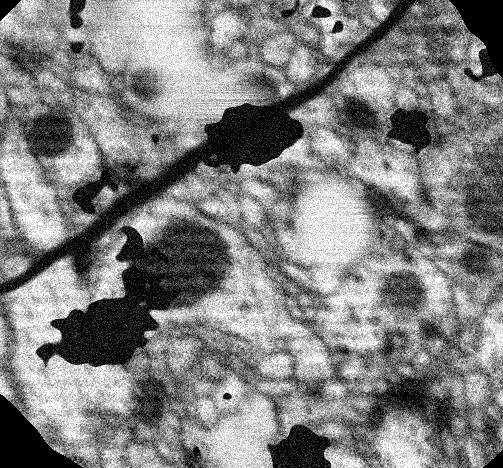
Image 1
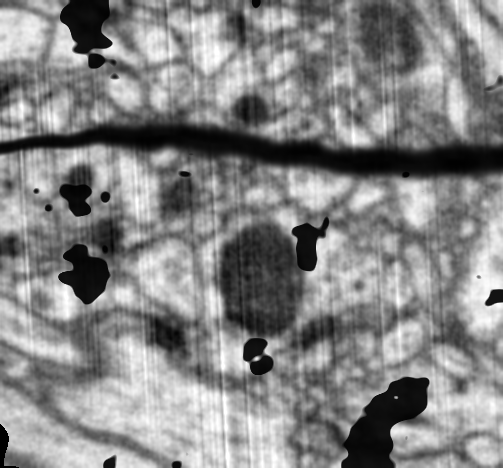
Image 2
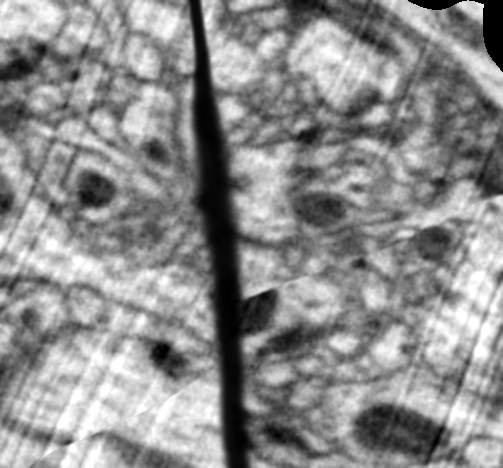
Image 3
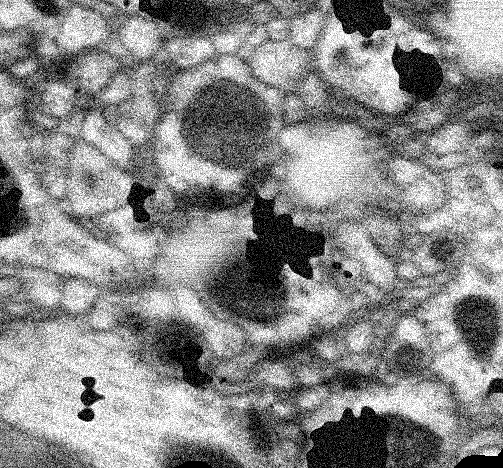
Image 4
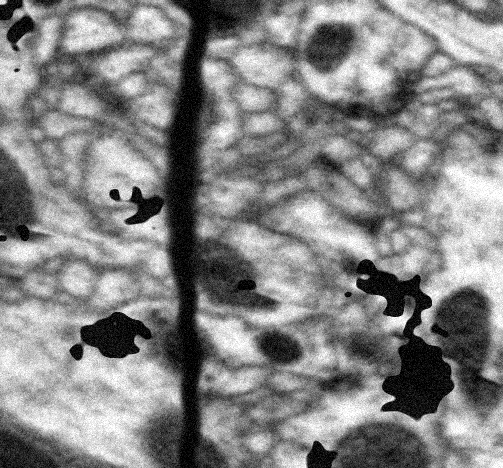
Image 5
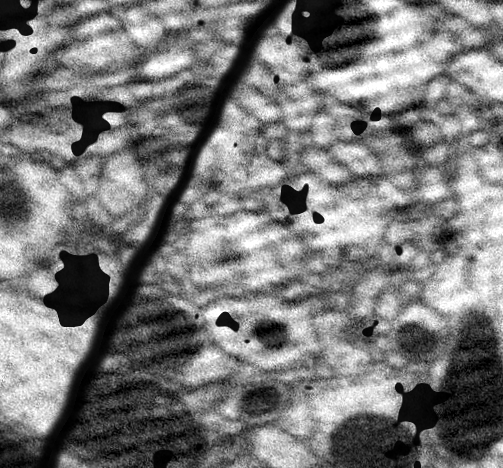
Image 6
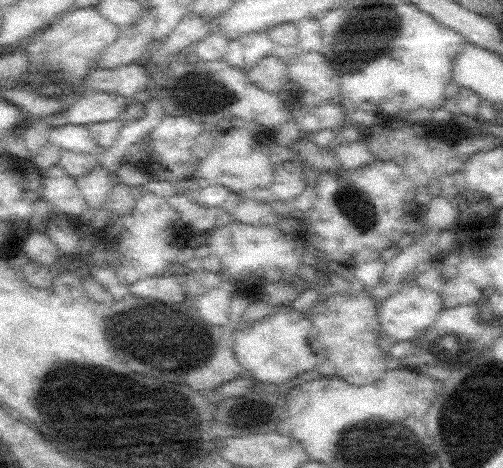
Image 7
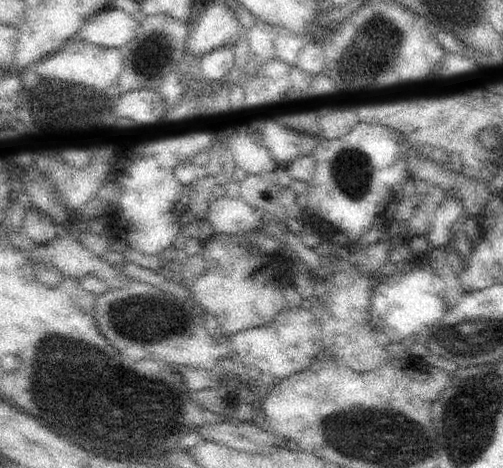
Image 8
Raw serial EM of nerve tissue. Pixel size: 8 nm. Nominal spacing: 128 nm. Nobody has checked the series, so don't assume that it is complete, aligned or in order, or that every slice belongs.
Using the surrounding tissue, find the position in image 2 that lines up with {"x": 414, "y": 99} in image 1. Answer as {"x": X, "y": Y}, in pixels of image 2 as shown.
{"x": 266, "y": 49}

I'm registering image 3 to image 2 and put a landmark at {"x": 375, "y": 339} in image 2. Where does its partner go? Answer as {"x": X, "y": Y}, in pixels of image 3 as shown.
{"x": 353, "y": 348}

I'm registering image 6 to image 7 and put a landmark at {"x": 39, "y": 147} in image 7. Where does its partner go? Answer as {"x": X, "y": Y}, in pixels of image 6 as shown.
{"x": 57, "y": 158}

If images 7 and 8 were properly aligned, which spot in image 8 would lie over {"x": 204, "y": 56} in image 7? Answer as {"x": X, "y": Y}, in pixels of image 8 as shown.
{"x": 208, "y": 78}

